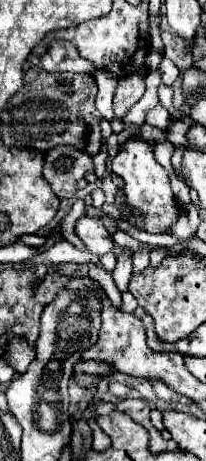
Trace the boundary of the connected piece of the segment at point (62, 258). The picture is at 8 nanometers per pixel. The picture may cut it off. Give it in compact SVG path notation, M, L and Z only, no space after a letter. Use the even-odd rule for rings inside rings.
M62 239L62 241L58 241L52 249L48 249L48 251L44 251L46 253L46 259L48 261L56 261L56 263L80 263L80 265L86 265L86 263L96 263L98 267L100 267L100 261L98 261L98 257L94 257L94 255L90 255L88 251L78 251L70 241L66 241L66 239Z

